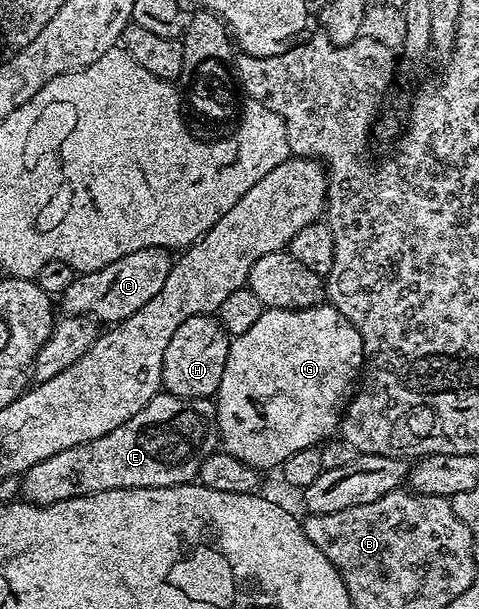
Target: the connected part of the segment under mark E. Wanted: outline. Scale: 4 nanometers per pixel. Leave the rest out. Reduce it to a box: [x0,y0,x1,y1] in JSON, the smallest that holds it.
[21,393,219,507]

